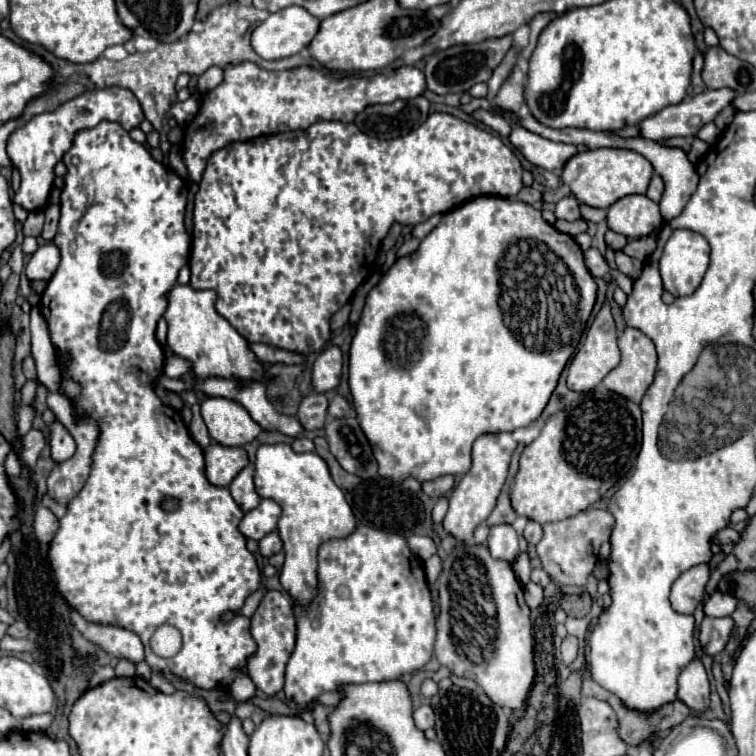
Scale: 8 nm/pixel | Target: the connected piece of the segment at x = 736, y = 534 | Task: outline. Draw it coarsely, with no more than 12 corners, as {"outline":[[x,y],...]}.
{"outline":[[732,527],[716,535],[716,543],[728,545],[740,541],[740,531]]}

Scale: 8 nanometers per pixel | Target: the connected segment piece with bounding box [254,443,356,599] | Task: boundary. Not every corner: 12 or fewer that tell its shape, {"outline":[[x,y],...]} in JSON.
{"outline":[[260,445],[256,493],[282,507],[292,599],[310,597],[318,545],[356,525],[318,453]]}

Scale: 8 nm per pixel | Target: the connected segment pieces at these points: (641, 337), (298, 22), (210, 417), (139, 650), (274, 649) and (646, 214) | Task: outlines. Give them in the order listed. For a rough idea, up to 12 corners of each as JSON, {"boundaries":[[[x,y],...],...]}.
{"boundaries":[[[622,331],[622,361],[604,377],[610,391],[640,403],[658,361],[650,337]],[[298,5],[272,13],[252,31],[266,61],[296,55],[320,19]],[[210,397],[202,417],[212,441],[242,447],[262,427],[236,401]],[[75,610],[70,621],[104,653],[140,663],[144,647],[136,633],[88,623]],[[268,591],[252,617],[248,677],[274,697],[294,649],[292,601]],[[626,195],[608,209],[608,229],[628,239],[662,225],[646,195]]]}

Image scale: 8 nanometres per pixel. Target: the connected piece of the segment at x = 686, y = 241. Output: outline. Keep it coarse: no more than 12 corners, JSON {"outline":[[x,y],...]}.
{"outline":[[674,231],[660,259],[664,289],[694,293],[708,269],[700,233]]}

